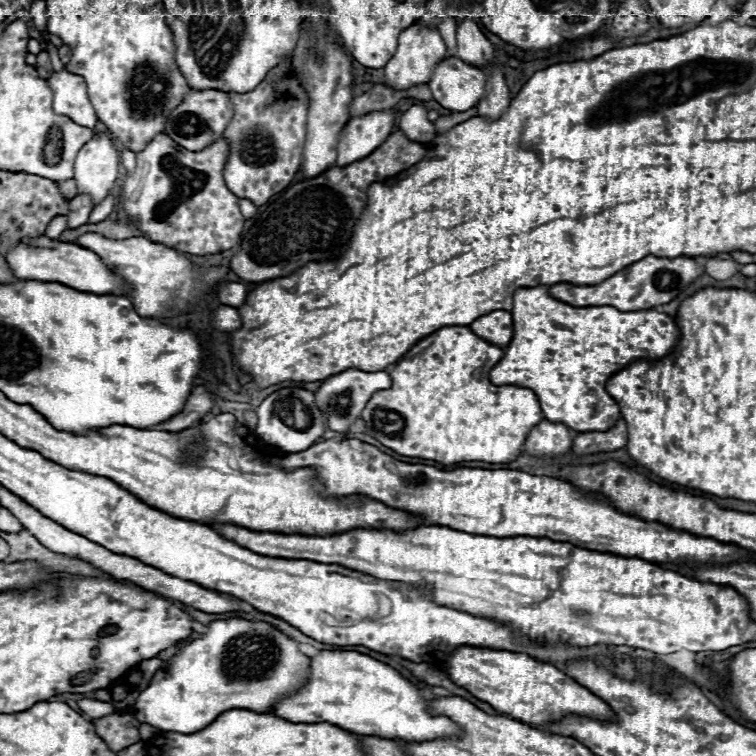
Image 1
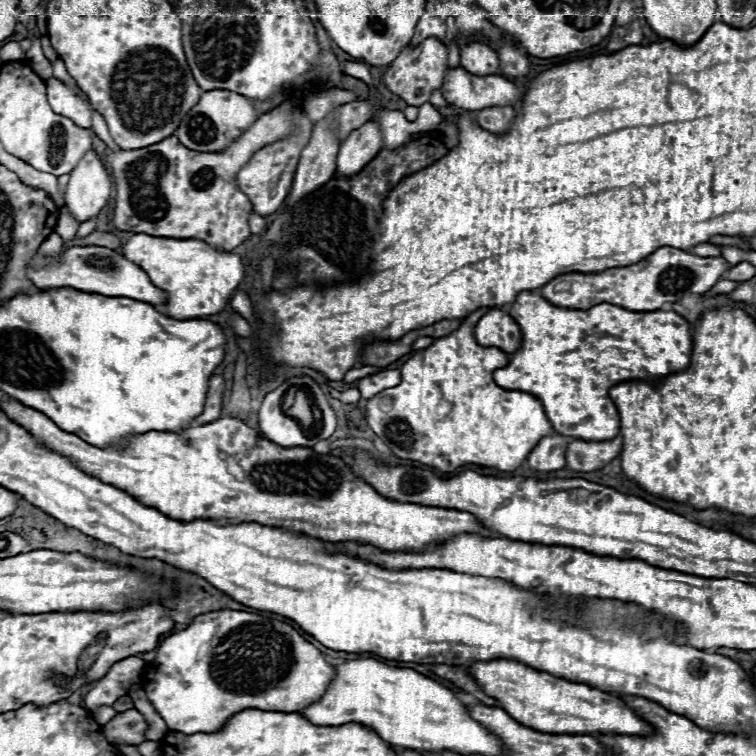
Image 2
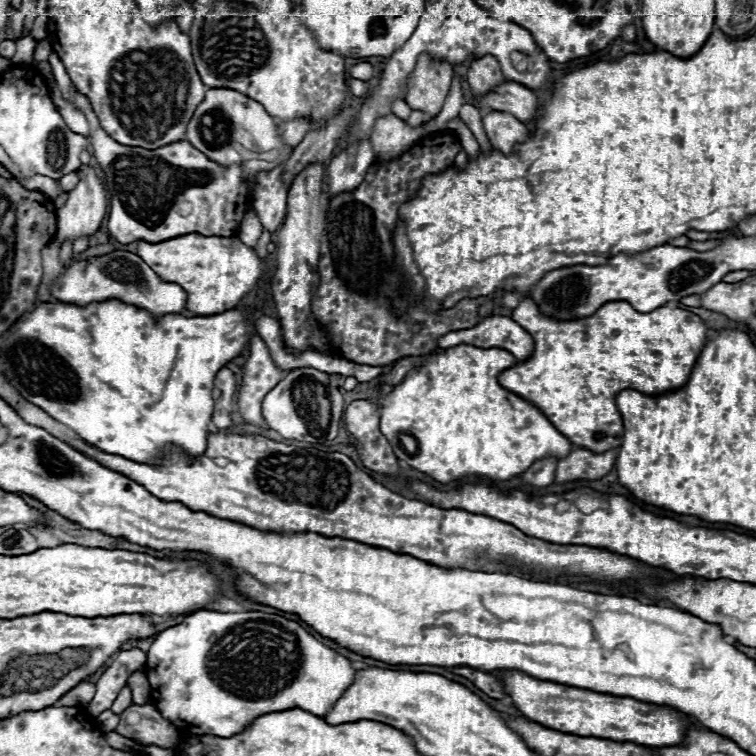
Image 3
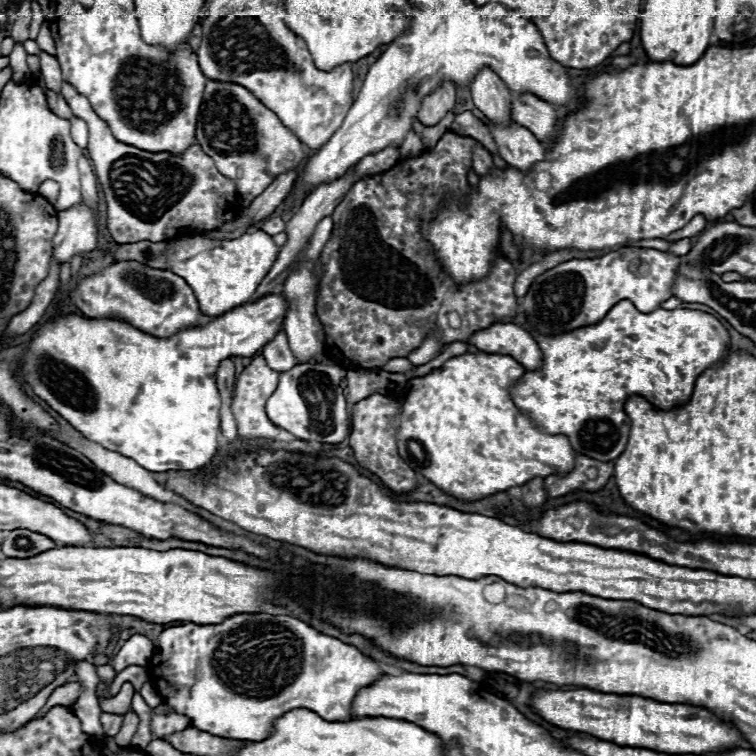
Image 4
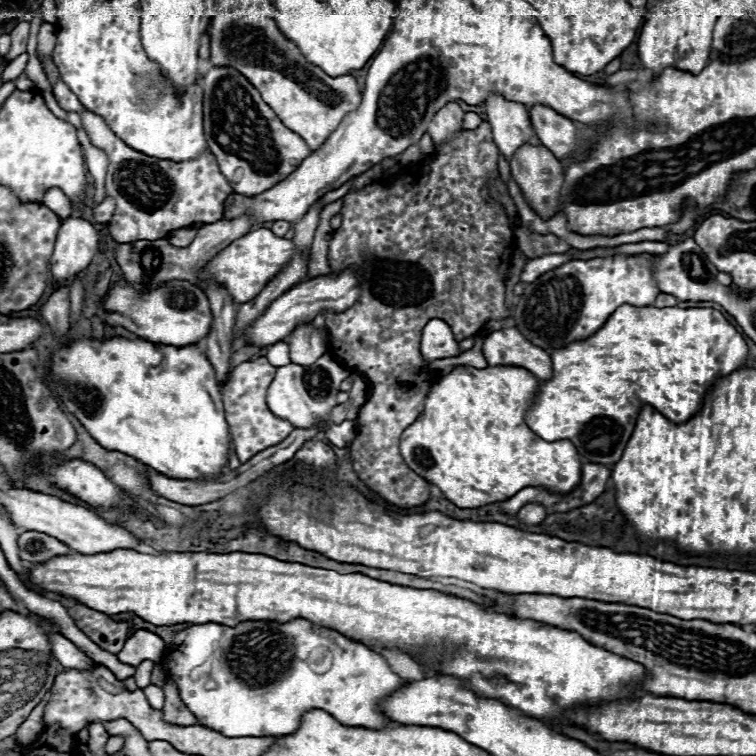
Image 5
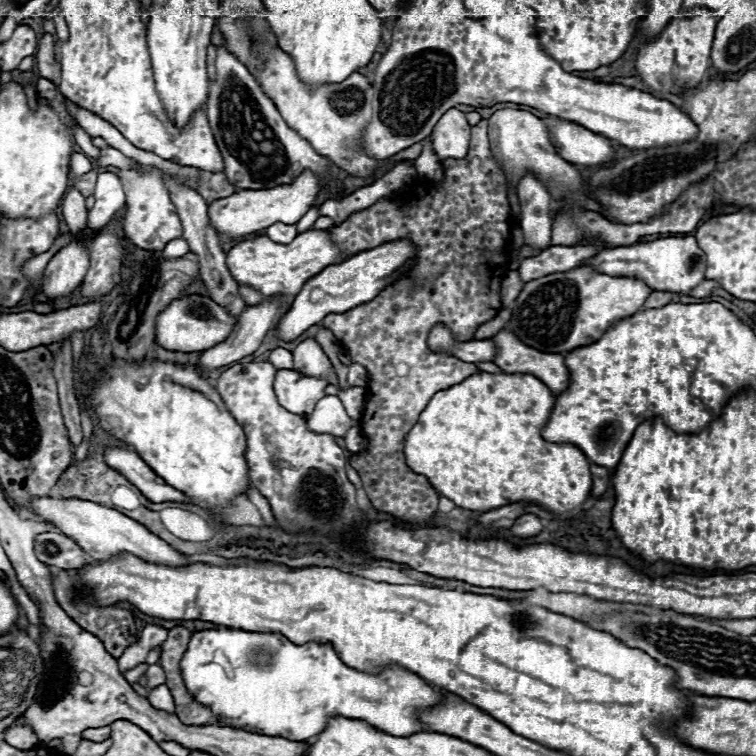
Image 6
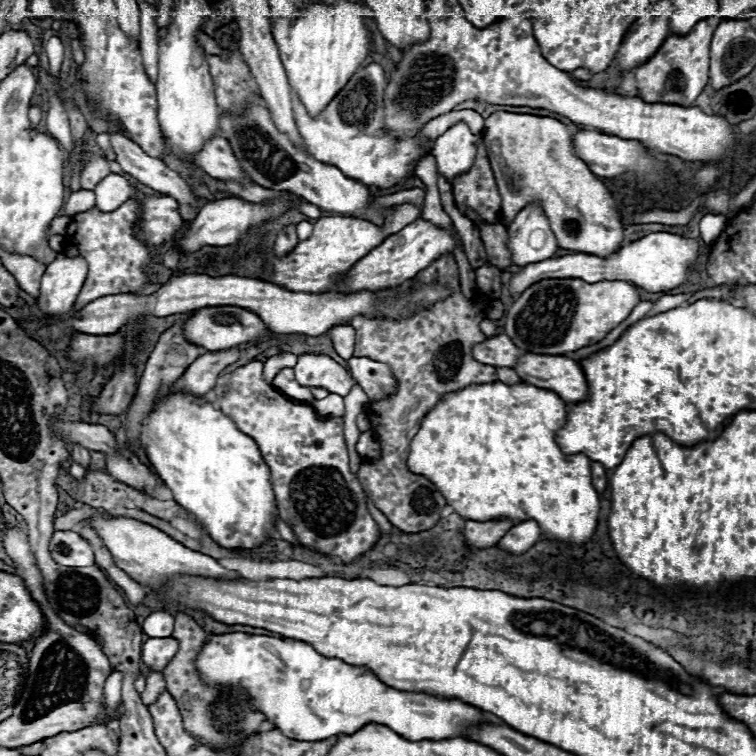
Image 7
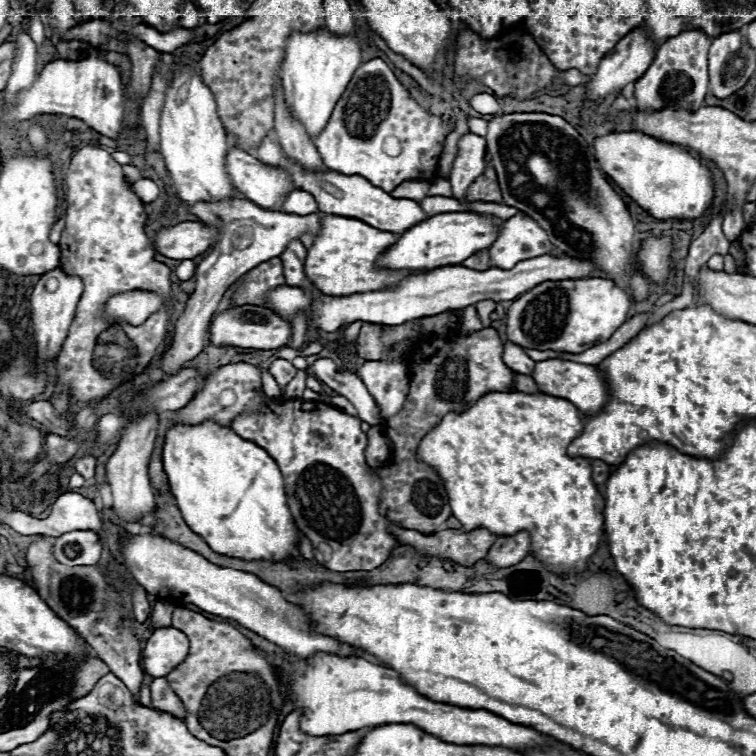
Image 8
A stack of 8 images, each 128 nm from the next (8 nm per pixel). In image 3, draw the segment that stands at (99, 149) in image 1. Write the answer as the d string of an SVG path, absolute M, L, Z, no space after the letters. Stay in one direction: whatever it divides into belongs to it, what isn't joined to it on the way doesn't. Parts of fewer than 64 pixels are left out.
M90 166L86 176L80 178L74 190L68 192L68 200L58 208L58 240L76 240L80 236L92 236L106 214L108 198L102 180Z

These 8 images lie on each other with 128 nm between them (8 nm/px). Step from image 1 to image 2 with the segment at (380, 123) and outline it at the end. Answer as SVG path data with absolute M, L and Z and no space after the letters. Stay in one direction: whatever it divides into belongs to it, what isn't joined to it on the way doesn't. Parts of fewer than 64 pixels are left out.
M366 122L352 130L350 136L340 144L336 172L338 176L354 176L382 150L382 132L376 122Z

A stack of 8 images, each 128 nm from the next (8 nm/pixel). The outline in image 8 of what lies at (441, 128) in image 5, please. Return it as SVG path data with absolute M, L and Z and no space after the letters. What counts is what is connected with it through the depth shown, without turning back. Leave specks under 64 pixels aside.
M472 132L460 136L458 152L452 162L452 170L448 174L454 198L464 200L466 186L470 186L470 182L474 182L478 174L482 174L482 170L486 168L484 154L486 154L486 140L482 136Z

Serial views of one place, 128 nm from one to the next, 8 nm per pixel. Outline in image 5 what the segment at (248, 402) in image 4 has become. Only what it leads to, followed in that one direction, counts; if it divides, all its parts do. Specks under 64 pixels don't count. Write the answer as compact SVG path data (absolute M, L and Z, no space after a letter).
M262 356L258 360L238 364L234 368L234 376L226 380L226 386L222 390L224 414L226 414L226 422L230 426L230 434L234 438L234 446L240 462L248 462L258 452L280 444L294 430L290 422L276 418L266 406L266 390L274 380L274 374L276 374L276 368L270 366L268 360Z

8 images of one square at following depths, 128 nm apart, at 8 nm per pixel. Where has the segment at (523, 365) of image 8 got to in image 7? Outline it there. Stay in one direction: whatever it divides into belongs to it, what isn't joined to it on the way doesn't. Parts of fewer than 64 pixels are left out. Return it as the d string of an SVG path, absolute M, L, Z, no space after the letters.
M506 334L492 336L472 348L472 358L490 366L514 368L518 356L520 356L520 350L514 346L514 342L510 342Z

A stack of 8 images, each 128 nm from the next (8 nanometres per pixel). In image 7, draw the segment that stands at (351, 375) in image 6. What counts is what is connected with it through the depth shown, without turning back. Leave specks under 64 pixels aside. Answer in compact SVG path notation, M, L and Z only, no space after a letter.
M350 358L348 366L352 378L362 386L370 400L386 398L396 390L396 378L390 374L390 368L386 364L368 358Z

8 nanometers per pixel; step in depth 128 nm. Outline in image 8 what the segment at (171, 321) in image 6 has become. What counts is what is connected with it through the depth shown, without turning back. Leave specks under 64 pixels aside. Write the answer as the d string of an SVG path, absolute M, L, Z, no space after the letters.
M236 306L220 312L218 316L212 318L210 322L210 342L214 346L238 346L238 348L254 348L254 350L274 350L286 346L286 342L292 336L290 324L272 310L264 306Z

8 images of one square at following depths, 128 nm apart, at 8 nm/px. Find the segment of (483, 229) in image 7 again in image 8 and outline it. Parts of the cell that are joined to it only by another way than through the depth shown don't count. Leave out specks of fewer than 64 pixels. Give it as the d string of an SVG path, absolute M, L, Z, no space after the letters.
M439 179L430 184L428 191L429 196L444 196L444 197L454 197L451 185L449 181L445 179Z

